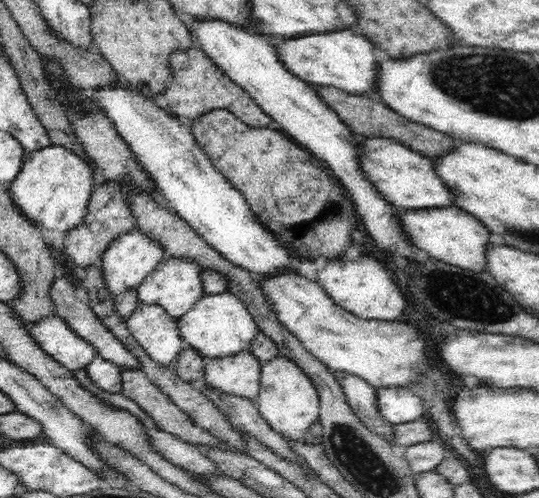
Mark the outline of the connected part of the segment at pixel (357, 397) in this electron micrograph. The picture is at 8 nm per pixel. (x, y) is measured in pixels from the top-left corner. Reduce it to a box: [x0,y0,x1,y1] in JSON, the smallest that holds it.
[336,372,393,442]

